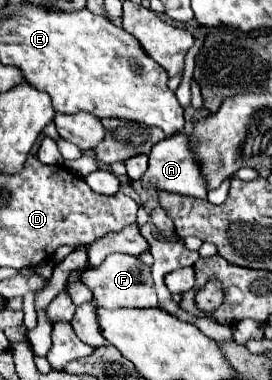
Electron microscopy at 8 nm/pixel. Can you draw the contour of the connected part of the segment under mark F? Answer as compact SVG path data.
M113 253L107 257L99 267L91 267L83 273L81 281L93 291L95 303L105 309L119 309L119 307L155 307L157 295L151 279L151 267L139 263L131 255Z

